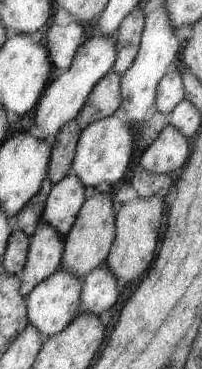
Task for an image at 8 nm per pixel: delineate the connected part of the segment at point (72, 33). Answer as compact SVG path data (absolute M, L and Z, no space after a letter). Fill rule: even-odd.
M71 22L65 27L53 23L47 30L45 46L55 68L59 70L70 66L77 50L83 45L85 32L83 26L78 23Z

